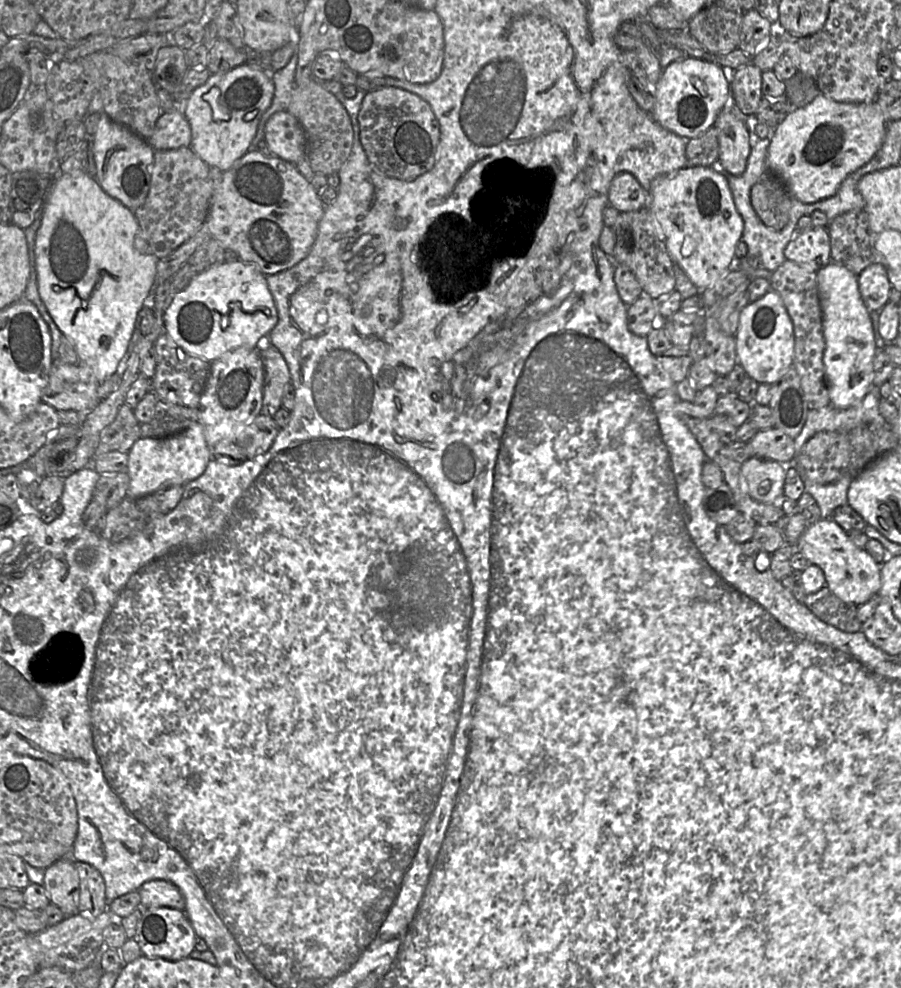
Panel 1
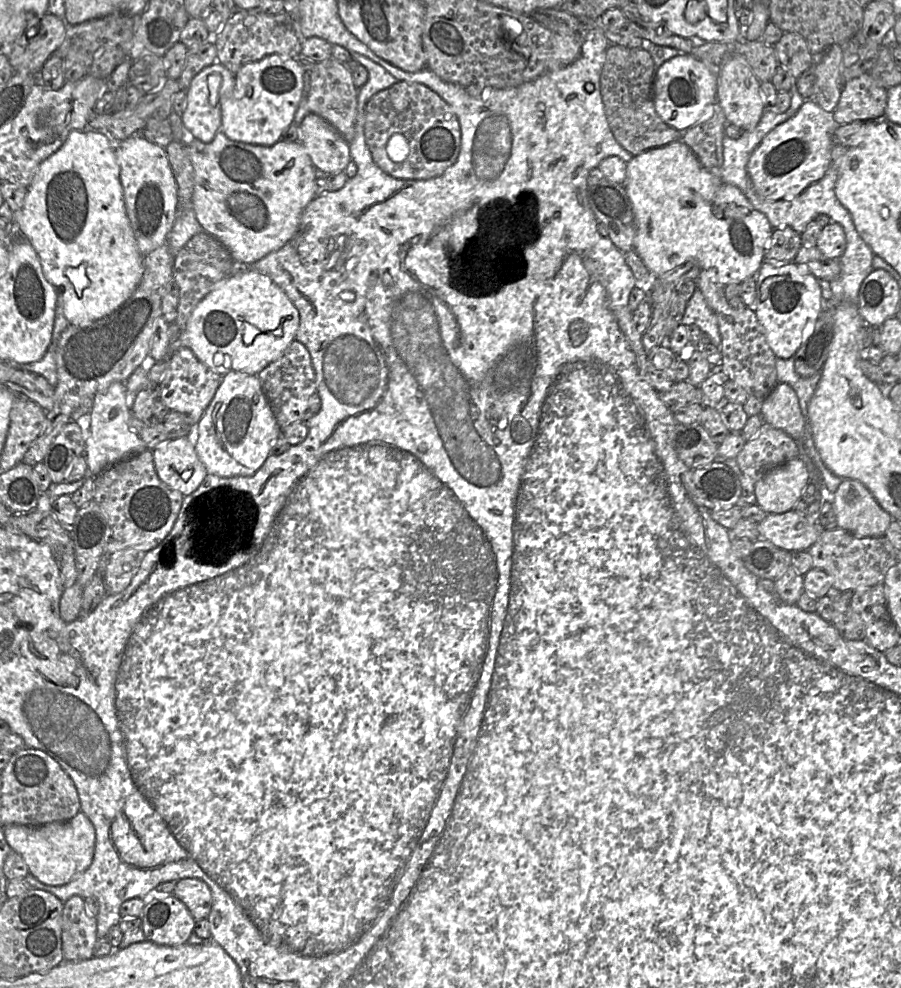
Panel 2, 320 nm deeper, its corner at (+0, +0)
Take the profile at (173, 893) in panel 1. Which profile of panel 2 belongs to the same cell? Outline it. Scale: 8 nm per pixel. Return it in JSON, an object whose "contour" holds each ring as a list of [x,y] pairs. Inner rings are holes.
{"contour":[[[184,878],[176,882],[174,895],[182,901],[195,920],[207,919],[211,907],[211,890],[197,878]]]}

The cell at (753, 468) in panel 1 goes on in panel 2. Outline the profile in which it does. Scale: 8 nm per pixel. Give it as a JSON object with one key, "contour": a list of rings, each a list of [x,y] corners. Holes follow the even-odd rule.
{"contour":[[[800,458],[766,472],[755,483],[756,503],[767,514],[793,510],[809,482],[809,472]]]}

